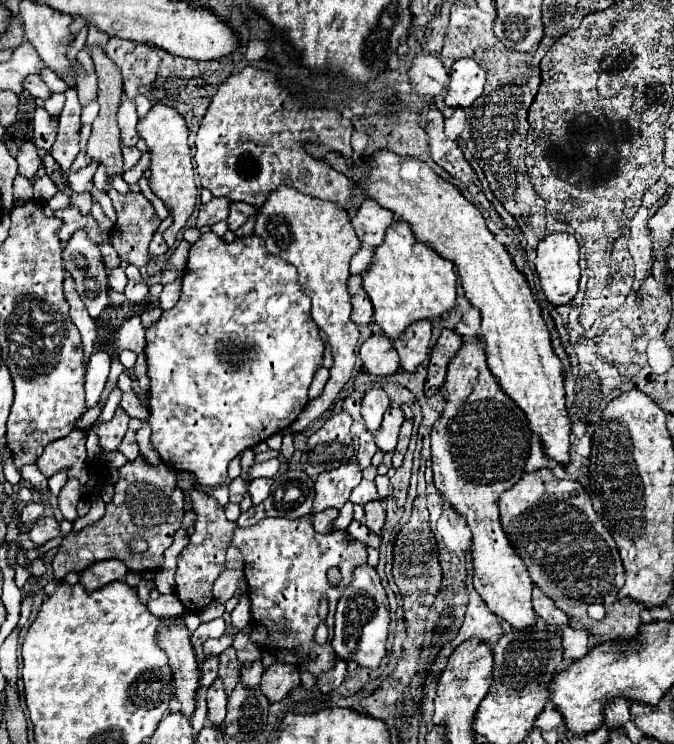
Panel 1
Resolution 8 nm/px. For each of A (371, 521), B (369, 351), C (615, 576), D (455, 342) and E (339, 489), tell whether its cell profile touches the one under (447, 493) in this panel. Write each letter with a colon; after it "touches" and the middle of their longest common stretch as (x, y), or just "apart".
A: apart
B: apart
C: touches (506, 535)
D: touches (448, 365)
E: apart

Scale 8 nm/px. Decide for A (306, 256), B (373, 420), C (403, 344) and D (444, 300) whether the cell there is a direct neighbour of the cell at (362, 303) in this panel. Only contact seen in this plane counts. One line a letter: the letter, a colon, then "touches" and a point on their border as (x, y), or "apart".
A: touches (350, 302)
B: apart
C: apart
D: touches (368, 297)

